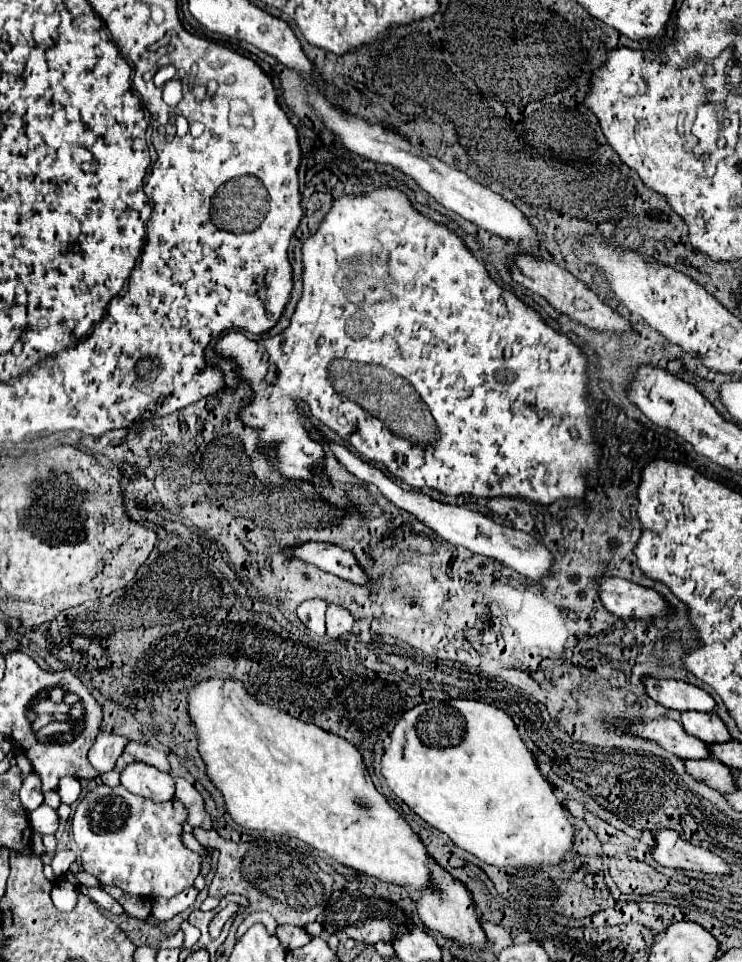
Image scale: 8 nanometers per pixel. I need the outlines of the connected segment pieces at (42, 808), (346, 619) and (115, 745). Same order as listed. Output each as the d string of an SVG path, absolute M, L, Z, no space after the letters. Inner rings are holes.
M41 803L35 811L29 813L29 823L35 831L39 833L55 833L57 831L57 825L59 825L59 815L55 809L51 809L49 805Z
M329 605L327 607L327 615L325 615L325 625L327 625L327 635L333 637L333 639L339 639L341 635L349 633L351 627L353 627L355 619L353 615L339 607L339 605Z
M99 733L95 745L89 751L89 761L99 773L107 773L115 767L115 761L121 757L125 745L129 743L127 737L119 737L113 733Z

